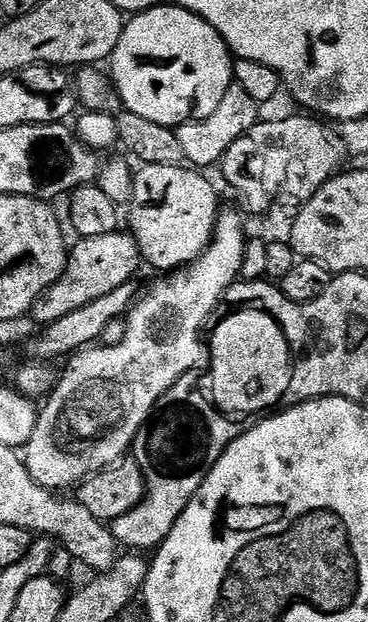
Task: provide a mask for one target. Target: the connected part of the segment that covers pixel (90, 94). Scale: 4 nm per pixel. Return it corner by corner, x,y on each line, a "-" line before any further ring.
84,67
77,72
79,73
77,77
76,75
74,77
75,96
81,102
84,101
83,108
89,113
100,111
115,115
119,144
138,156
142,165
163,165
164,167
182,165
184,158
177,132
169,126
151,123
148,119
123,109
123,103
118,97
113,82
105,72
102,74
99,71
100,69
96,67

